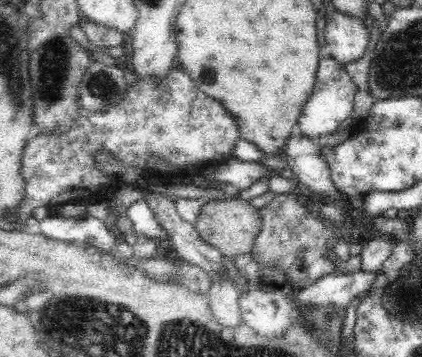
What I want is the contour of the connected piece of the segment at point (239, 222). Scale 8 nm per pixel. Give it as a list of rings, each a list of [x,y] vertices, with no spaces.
[[[238,196],[228,200],[210,200],[200,211],[195,223],[198,237],[209,243],[227,259],[236,255],[251,253],[255,237],[260,231],[262,222],[258,210],[252,207],[250,201]]]

